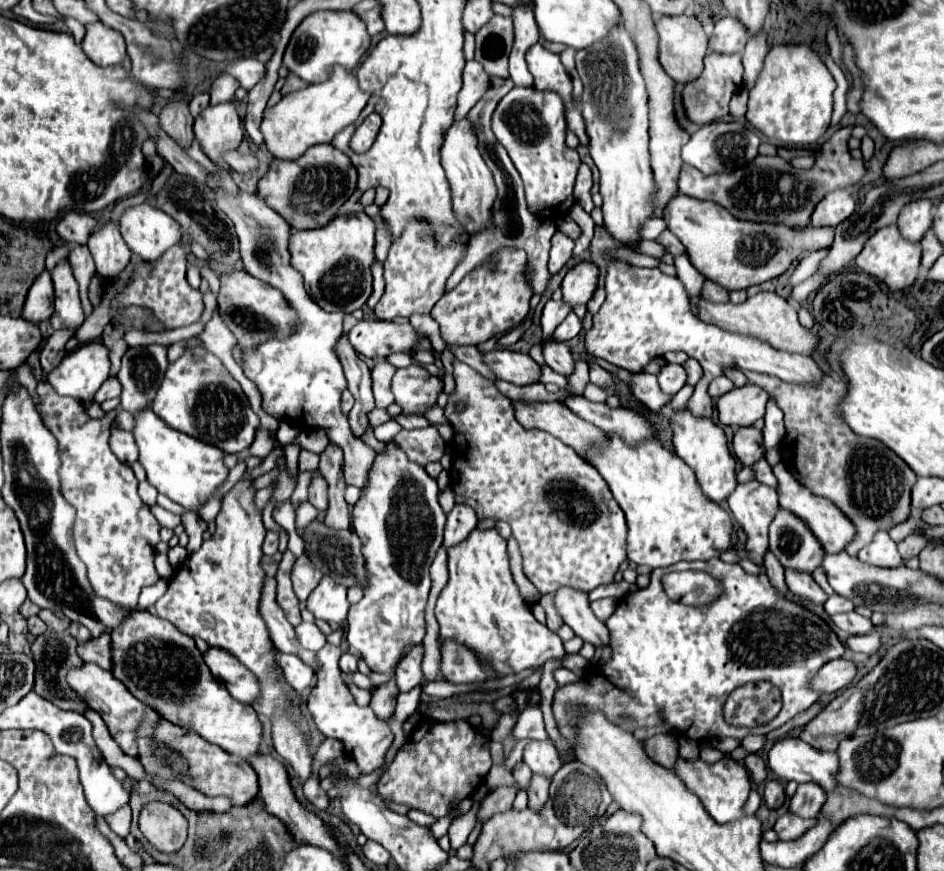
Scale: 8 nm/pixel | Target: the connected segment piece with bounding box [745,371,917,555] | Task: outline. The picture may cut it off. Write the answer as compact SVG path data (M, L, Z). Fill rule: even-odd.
M745 373L749 383L767 389L777 399L777 405L785 413L787 435L781 443L781 455L785 467L793 477L805 485L811 493L833 501L843 515L855 525L855 537L845 547L849 555L857 555L877 531L889 531L891 527L909 519L911 487L917 475L911 467L897 457L881 441L855 435L839 417L837 401L845 395L845 383L823 375L819 383L785 383L777 377L763 373ZM863 493L863 505L861 505Z

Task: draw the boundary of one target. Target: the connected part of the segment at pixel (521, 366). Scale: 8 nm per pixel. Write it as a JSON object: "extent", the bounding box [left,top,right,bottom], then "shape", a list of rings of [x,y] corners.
{"extent":[483,349,539,385],"shape":[[[497,349],[483,355],[485,365],[493,371],[497,379],[509,381],[513,385],[531,385],[539,379],[539,365],[523,353],[515,353],[509,349]]]}

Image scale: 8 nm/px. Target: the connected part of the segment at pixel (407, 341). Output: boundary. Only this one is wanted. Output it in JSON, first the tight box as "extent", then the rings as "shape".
{"extent":[347,319,419,357],"shape":[[[379,319],[359,321],[357,325],[351,327],[347,337],[353,349],[365,357],[377,357],[377,355],[387,357],[391,353],[407,351],[413,349],[413,345],[419,339],[419,335],[413,331],[409,323],[399,325],[393,321],[379,321]]]}

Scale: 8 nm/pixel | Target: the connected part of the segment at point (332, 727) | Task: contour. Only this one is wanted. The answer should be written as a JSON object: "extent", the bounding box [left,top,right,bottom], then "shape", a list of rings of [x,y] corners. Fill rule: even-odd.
{"extent":[309,643,393,773],"shape":[[[327,643],[319,653],[317,653],[317,685],[309,695],[309,711],[313,715],[315,727],[331,739],[339,739],[345,745],[345,751],[349,753],[349,757],[361,767],[363,773],[371,773],[377,767],[383,765],[385,761],[385,753],[393,743],[393,731],[389,729],[389,725],[381,725],[381,721],[377,721],[377,717],[373,717],[373,711],[369,707],[357,707],[353,695],[349,693],[347,683],[341,677],[341,669],[339,668],[339,657],[343,655],[341,647],[335,647],[331,643]]]}

